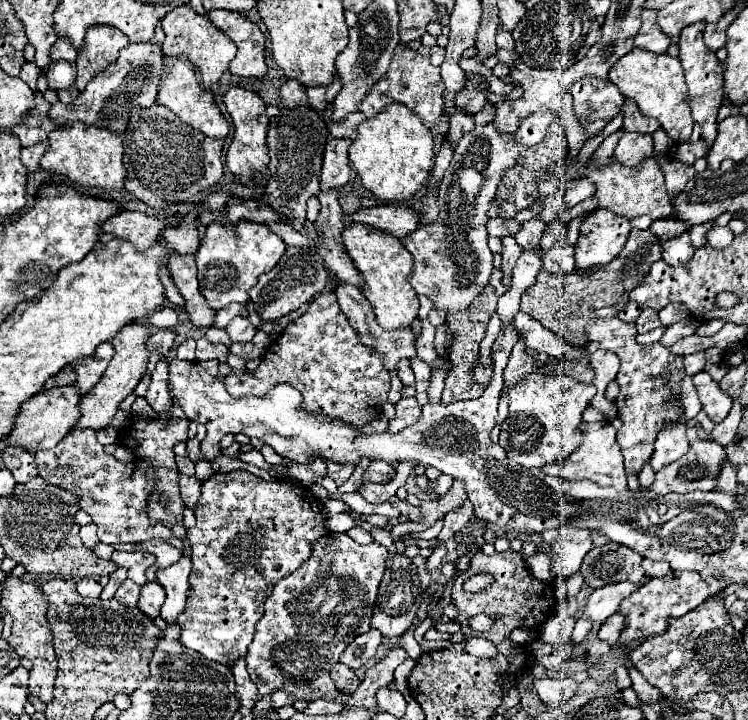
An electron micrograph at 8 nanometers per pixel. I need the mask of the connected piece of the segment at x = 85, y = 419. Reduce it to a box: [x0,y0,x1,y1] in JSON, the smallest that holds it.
[74,323,148,429]

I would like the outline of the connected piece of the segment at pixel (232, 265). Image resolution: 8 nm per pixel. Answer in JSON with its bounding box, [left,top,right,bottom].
[196,221,286,311]

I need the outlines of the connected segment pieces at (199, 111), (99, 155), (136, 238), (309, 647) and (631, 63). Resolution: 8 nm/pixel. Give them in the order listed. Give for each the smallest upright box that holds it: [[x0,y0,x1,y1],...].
[[158,57,230,139],[40,123,126,193],[102,211,164,251],[246,533,388,701],[608,49,694,143]]

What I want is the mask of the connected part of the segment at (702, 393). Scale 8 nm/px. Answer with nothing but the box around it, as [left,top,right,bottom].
[692,371,732,423]

